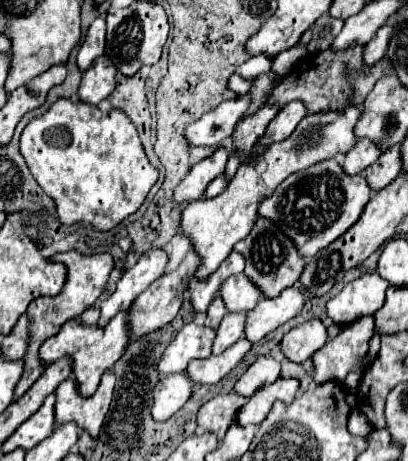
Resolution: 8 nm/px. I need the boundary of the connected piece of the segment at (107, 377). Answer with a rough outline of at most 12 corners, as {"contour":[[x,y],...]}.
{"contour":[[104,372],[84,398],[76,378],[56,388],[56,420],[78,422],[94,438],[108,414],[116,376]]}

